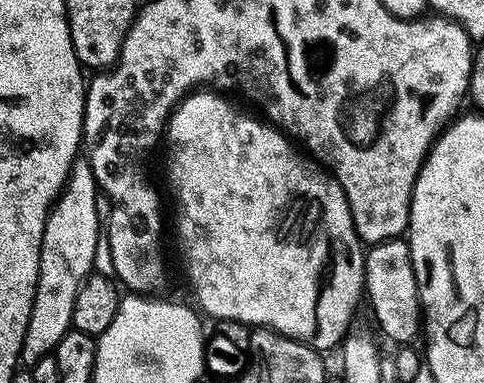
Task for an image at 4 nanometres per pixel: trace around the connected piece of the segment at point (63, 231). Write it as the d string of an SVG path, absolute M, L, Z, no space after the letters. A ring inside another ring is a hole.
M78 158L61 195L57 197L43 230L43 246L39 258L39 282L35 290L35 302L31 306L31 318L27 322L27 334L23 334L20 363L31 366L39 358L52 354L63 334L73 328L75 298L81 285L94 271L95 250L103 240L103 220L96 210L99 193L97 179L88 159Z

